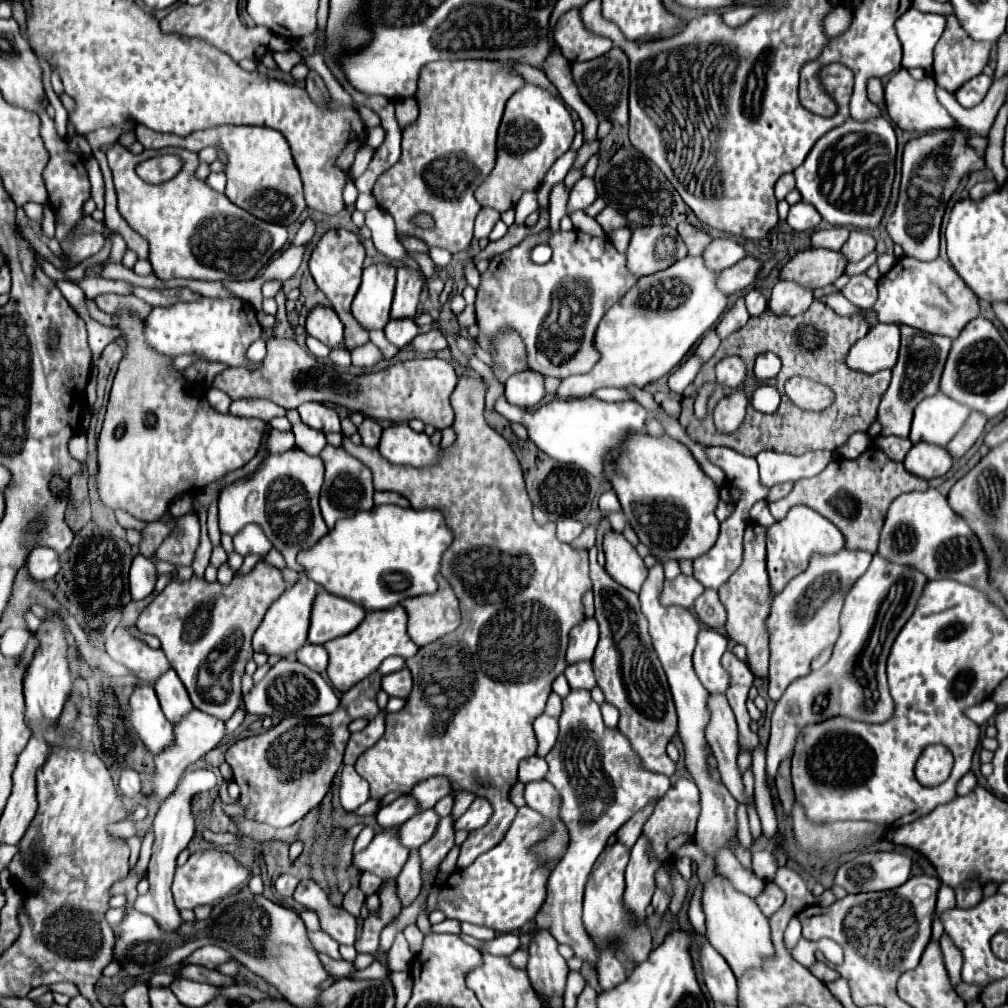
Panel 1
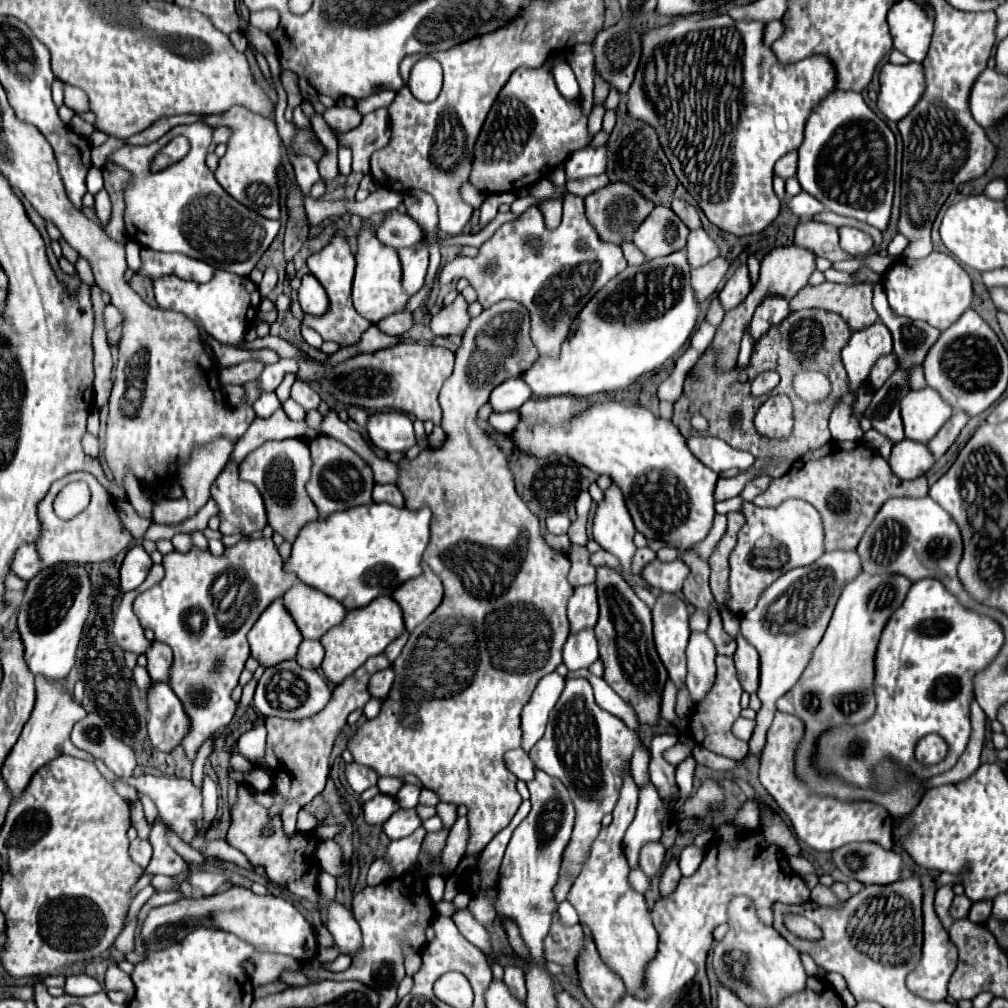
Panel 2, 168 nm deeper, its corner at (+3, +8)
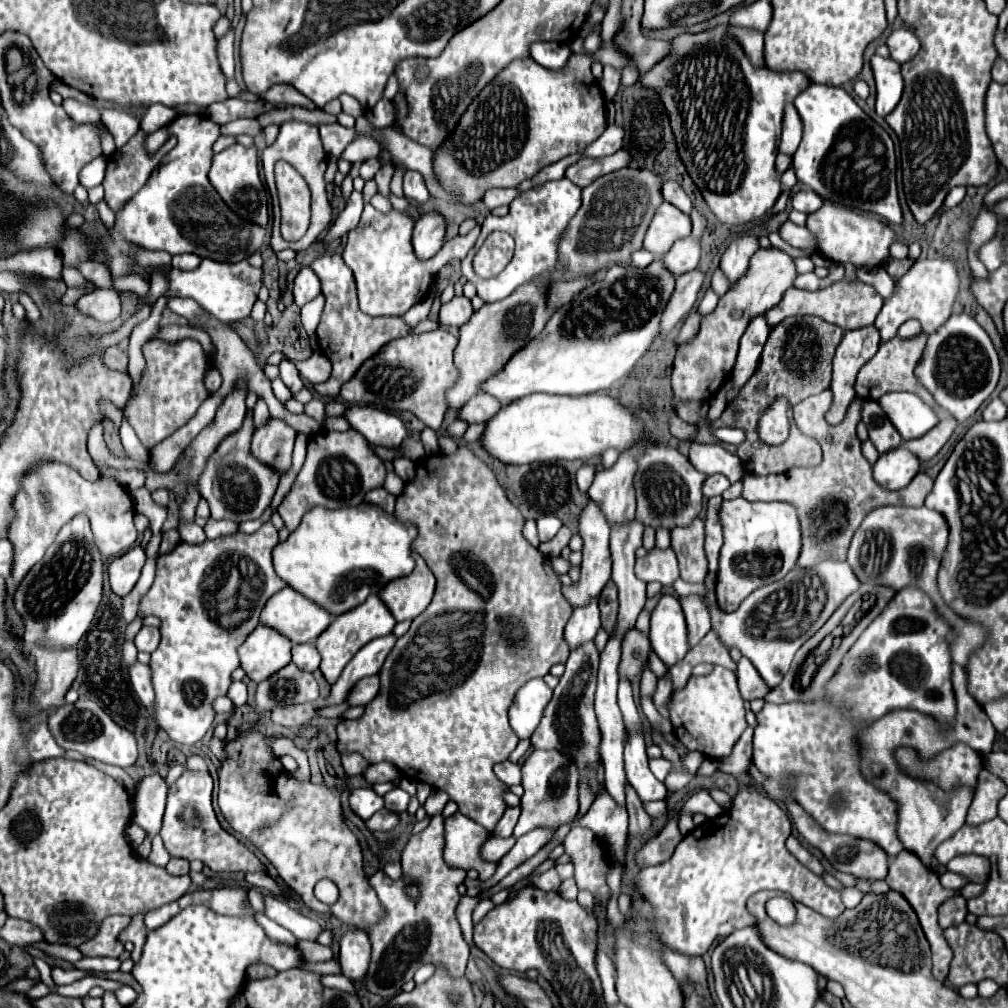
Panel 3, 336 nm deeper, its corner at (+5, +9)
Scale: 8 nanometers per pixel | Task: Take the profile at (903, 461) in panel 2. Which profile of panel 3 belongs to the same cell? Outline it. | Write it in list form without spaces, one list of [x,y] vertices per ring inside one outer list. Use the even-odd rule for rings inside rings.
[[[902,444],[884,452],[874,464],[874,480],[890,490],[900,490],[920,472],[920,460]]]

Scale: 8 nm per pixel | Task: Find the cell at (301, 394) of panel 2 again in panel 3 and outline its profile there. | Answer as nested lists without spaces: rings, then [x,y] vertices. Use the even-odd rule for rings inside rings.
[[[282,360],[282,362],[280,362],[280,378],[282,378],[282,382],[290,388],[290,392],[300,392],[300,390],[304,388],[298,370],[296,370],[294,364],[288,362],[288,360]]]

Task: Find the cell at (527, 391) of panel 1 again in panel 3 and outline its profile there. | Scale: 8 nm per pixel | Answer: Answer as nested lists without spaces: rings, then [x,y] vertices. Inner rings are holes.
[[[478,394],[474,396],[474,400],[470,400],[470,404],[466,404],[466,408],[462,408],[462,412],[458,414],[462,420],[466,420],[468,424],[474,422],[488,422],[492,416],[496,416],[496,412],[502,408],[502,402],[490,394]]]

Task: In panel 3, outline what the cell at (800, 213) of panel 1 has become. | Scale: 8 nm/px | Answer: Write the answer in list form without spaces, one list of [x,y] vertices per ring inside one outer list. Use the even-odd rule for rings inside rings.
[[[800,188],[792,194],[792,206],[794,210],[798,212],[804,212],[804,214],[812,214],[816,212],[818,208],[822,208],[824,200],[814,192],[814,190],[808,190],[808,188]]]

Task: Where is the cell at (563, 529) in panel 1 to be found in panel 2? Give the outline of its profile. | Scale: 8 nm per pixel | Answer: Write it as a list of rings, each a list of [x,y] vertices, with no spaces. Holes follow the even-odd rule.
[[[554,513],[554,515],[550,515],[550,517],[546,519],[546,527],[548,527],[548,533],[552,533],[552,535],[562,535],[562,533],[568,531],[570,519],[568,519],[566,515],[562,515],[562,513]]]

